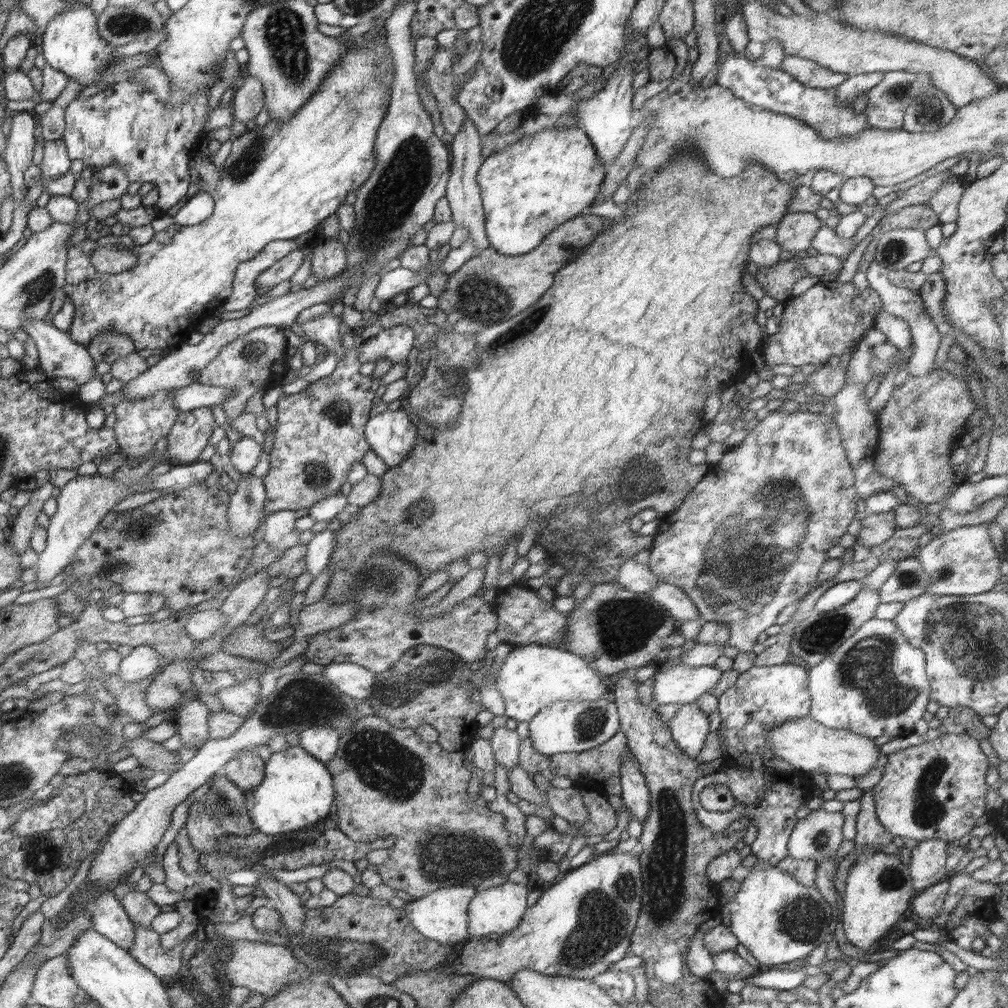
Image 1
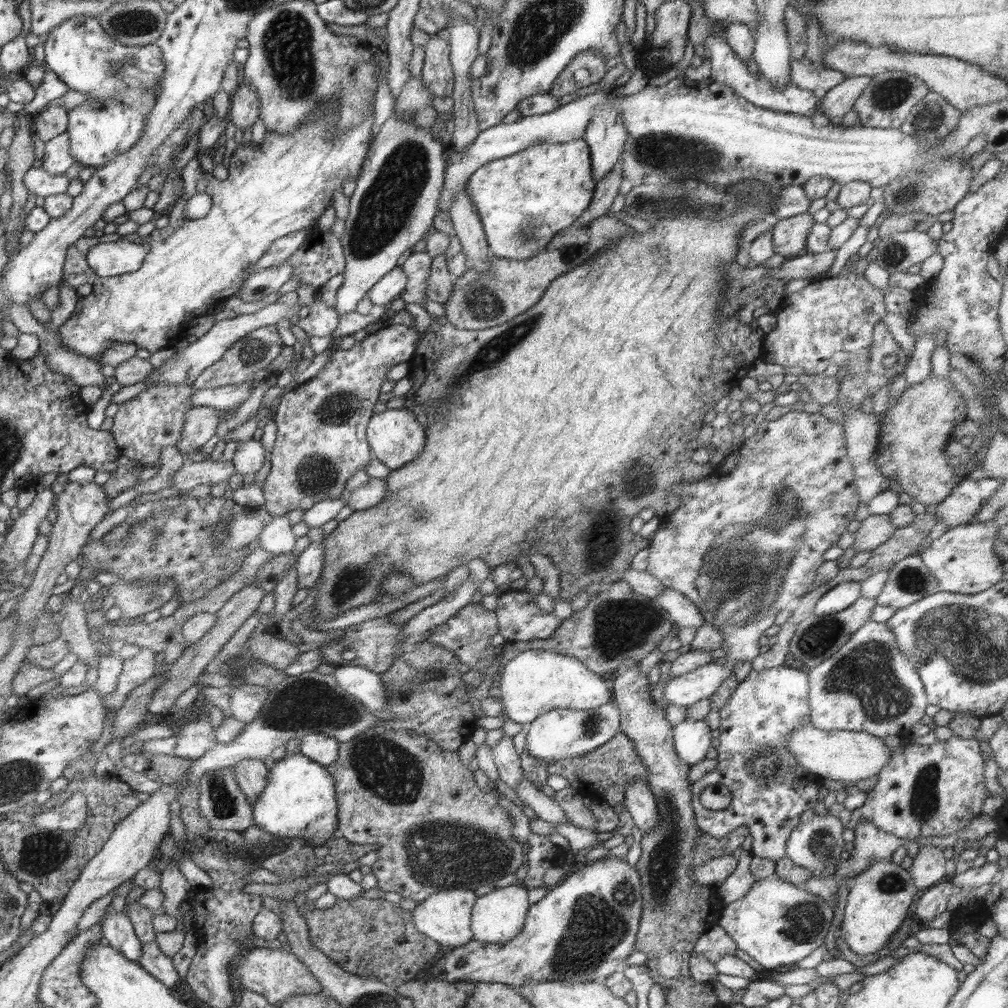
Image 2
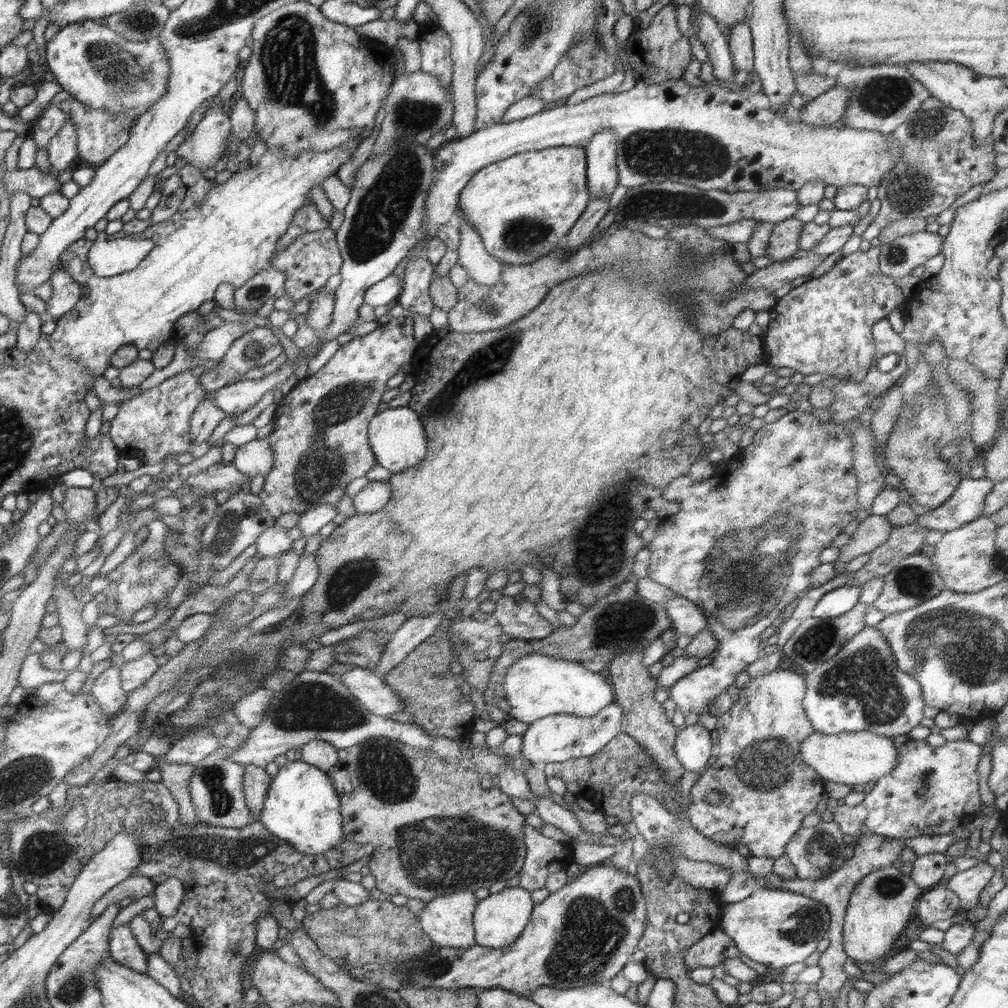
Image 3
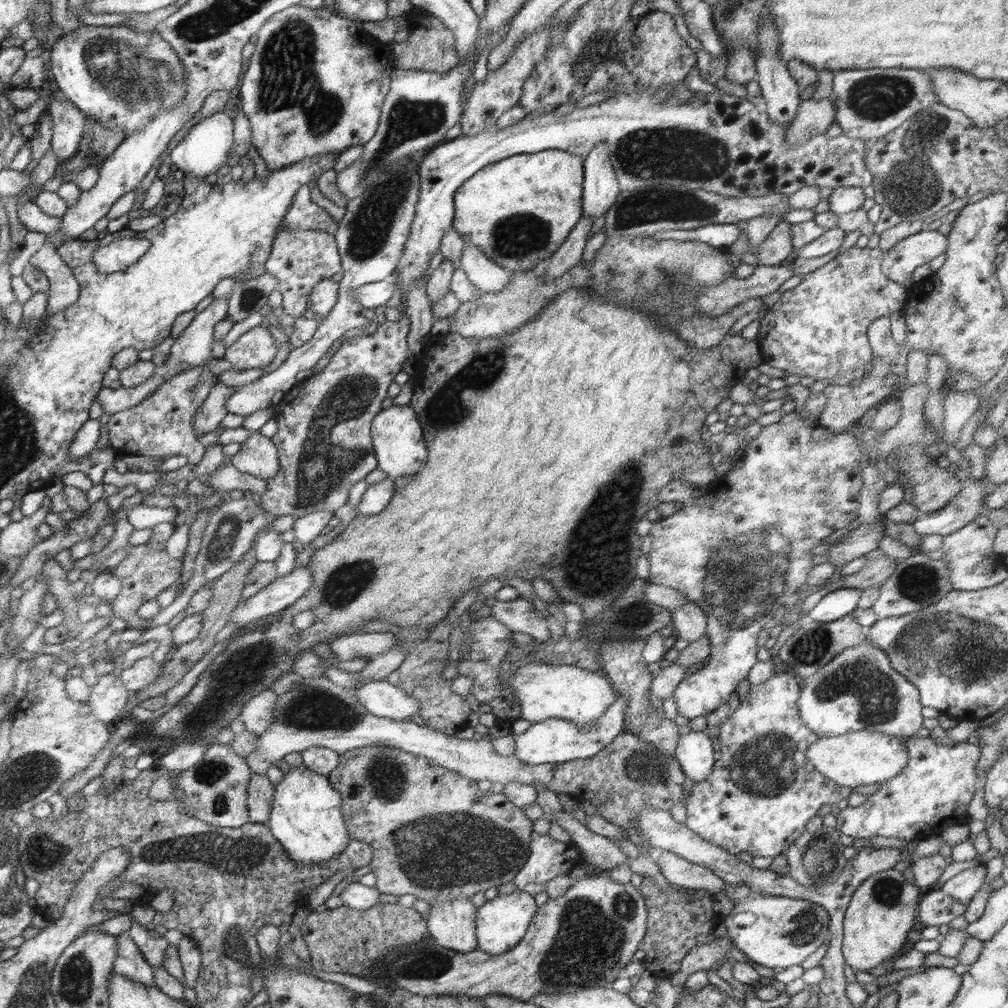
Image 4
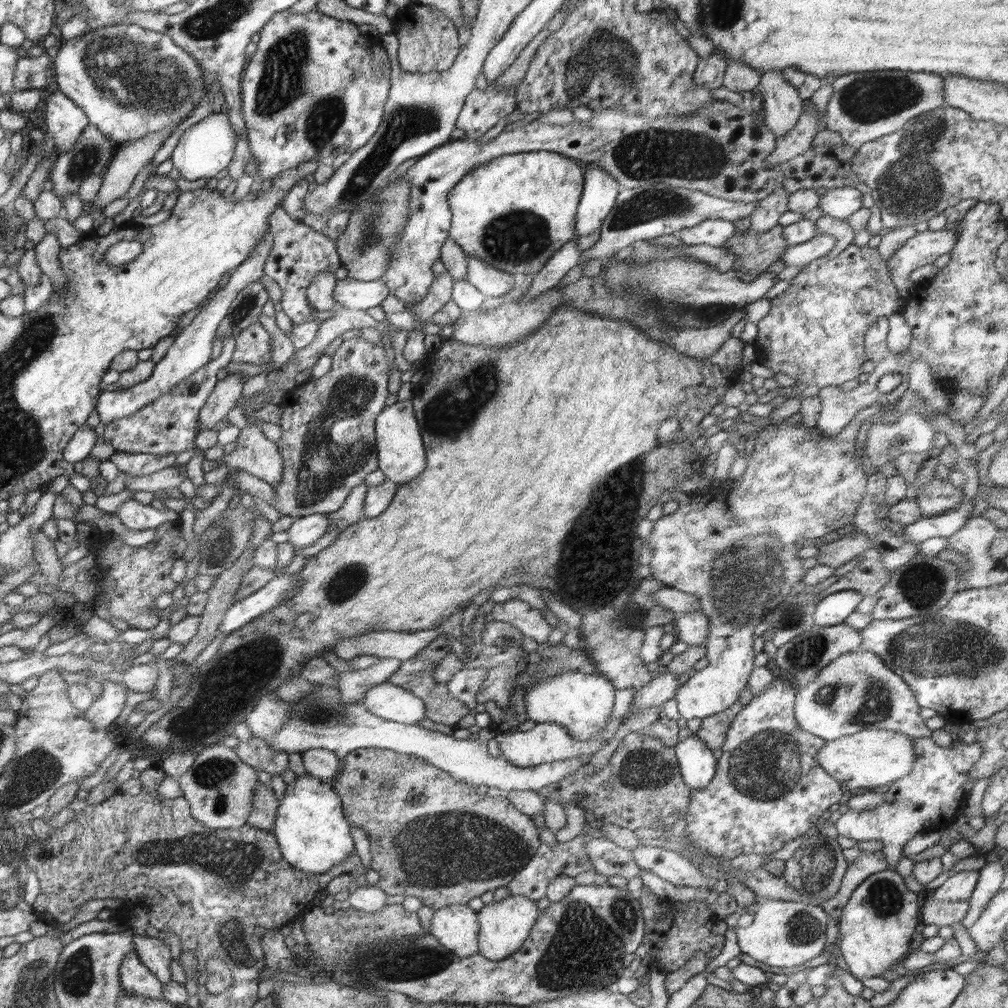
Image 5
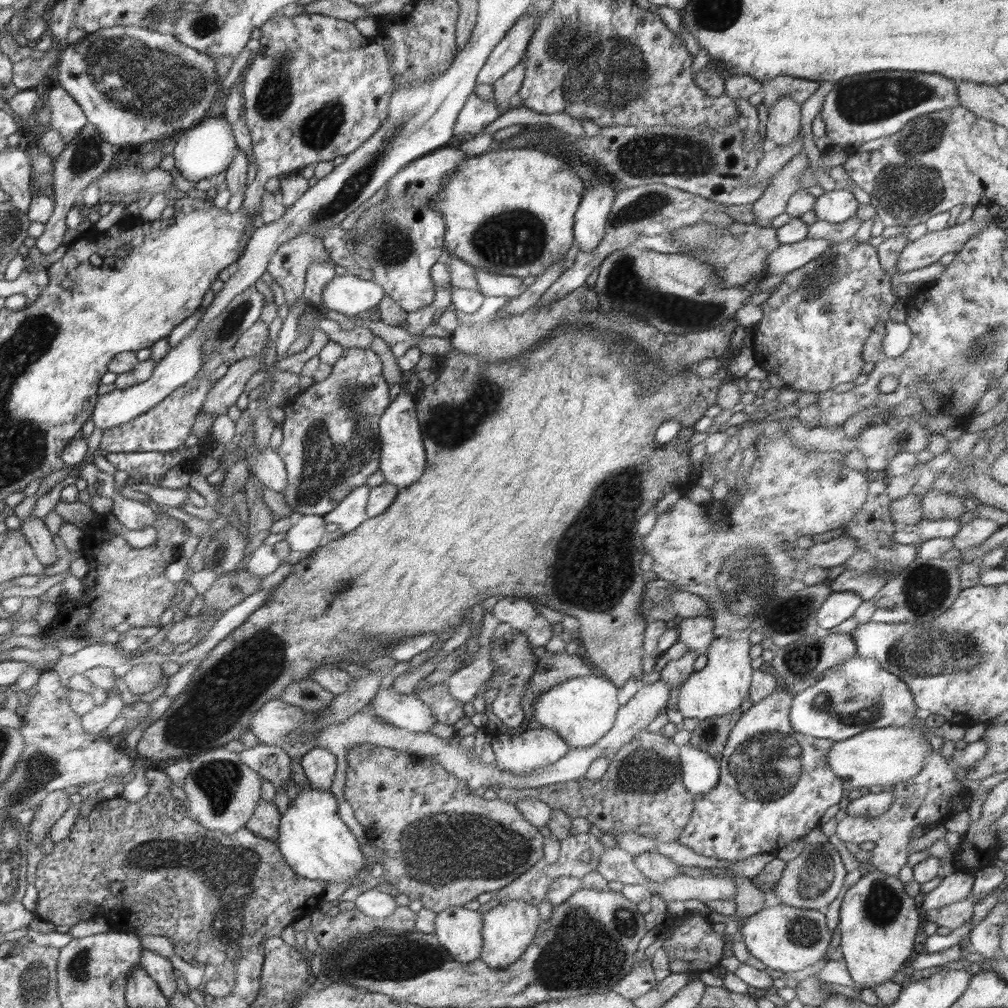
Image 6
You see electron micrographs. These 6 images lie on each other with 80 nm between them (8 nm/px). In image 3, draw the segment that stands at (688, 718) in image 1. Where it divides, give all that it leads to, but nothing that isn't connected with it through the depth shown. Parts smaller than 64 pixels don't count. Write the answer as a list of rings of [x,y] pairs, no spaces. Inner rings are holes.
[[[698,722],[695,725],[679,728],[675,745],[676,758],[688,772],[703,773],[710,756],[715,754],[710,731]]]

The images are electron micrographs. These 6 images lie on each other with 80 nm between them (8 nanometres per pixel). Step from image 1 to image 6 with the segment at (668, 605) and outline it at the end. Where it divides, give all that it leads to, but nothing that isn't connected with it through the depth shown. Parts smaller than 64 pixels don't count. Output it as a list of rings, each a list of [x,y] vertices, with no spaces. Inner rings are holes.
[[[696,616],[677,619],[679,641],[686,644],[689,650],[698,654],[707,654],[714,640],[714,621],[712,617]]]

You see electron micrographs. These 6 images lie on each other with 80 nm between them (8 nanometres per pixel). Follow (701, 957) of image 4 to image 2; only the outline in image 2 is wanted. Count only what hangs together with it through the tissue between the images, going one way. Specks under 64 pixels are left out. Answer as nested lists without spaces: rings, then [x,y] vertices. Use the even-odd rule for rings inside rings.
[[[715,924],[706,933],[700,936],[700,939],[695,942],[692,955],[703,956],[713,964],[718,962],[718,959],[727,954],[736,954],[737,944],[732,938],[721,928]]]

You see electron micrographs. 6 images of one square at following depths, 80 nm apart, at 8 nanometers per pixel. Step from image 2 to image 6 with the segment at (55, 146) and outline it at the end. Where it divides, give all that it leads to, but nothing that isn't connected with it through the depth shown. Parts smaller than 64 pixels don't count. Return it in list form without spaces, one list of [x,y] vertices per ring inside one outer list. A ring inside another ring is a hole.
[[[61,86],[52,87],[47,104],[53,118],[51,128],[58,130],[67,146],[86,126],[88,117],[78,101],[74,100],[74,97]]]

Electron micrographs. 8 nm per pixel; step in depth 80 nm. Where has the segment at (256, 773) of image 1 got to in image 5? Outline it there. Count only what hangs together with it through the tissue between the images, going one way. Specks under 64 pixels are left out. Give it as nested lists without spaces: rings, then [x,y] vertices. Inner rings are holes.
[[[257,782],[253,794],[253,808],[247,824],[258,830],[271,832],[274,828],[277,808],[280,801],[274,794],[272,786]]]

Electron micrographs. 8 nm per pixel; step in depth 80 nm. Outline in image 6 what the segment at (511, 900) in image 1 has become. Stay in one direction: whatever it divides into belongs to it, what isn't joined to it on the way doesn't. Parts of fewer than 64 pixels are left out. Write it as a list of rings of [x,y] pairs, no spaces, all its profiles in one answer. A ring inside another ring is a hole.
[[[512,900],[504,905],[482,913],[482,959],[490,968],[506,968],[518,960],[533,941],[542,918],[538,907],[520,900]]]

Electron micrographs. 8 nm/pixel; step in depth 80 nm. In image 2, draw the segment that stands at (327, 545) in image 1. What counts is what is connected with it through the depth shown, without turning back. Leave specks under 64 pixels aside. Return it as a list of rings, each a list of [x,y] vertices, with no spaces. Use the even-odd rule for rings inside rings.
[[[323,540],[310,544],[297,558],[297,585],[300,590],[311,589],[319,582],[324,566]]]

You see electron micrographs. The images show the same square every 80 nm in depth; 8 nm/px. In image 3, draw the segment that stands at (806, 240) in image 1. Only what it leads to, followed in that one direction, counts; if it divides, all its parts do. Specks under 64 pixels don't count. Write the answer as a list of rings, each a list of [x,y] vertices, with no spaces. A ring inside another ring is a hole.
[[[795,217],[776,223],[771,232],[765,256],[773,262],[782,262],[800,254],[798,237],[804,222]]]

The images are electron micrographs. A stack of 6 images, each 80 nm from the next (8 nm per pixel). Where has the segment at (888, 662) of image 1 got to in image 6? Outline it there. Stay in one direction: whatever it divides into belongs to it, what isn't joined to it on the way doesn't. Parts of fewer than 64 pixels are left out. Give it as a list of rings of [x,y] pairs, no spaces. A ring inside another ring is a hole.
[[[854,656],[854,658],[843,661],[828,669],[825,675],[816,684],[810,685],[802,692],[795,693],[790,709],[790,720],[795,732],[814,738],[830,739],[832,742],[840,742],[860,732],[873,728],[886,727],[912,727],[922,731],[931,742],[933,748],[940,749],[944,738],[934,735],[922,729],[920,723],[915,723],[912,718],[915,716],[917,706],[914,704],[913,694],[908,685],[895,674],[887,672],[878,665],[878,661]]]

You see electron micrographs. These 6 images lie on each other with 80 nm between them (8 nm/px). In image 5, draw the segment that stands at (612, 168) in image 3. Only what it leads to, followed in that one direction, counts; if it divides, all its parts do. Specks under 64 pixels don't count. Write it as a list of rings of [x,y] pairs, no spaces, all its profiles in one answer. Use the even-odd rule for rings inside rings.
[[[588,162],[582,167],[583,189],[575,218],[575,234],[588,236],[601,230],[616,202],[620,185],[598,164]]]

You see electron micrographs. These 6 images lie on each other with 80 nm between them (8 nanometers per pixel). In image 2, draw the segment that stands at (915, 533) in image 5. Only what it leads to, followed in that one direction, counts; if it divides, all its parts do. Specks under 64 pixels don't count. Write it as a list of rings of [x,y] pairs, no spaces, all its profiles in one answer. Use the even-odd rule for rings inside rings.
[[[964,475],[940,504],[936,505],[936,519],[950,529],[972,522],[987,498],[997,491],[1004,480],[986,478],[974,480]]]

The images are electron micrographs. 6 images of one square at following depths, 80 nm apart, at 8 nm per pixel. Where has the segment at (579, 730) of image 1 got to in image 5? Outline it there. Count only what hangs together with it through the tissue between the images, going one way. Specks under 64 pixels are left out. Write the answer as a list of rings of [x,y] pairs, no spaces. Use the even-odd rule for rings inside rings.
[[[631,688],[617,691],[615,693],[613,714],[611,714],[605,730],[599,732],[594,738],[591,738],[586,742],[574,740],[563,726],[559,726],[559,724],[554,724],[553,722],[544,722],[542,724],[536,723],[532,729],[527,731],[518,732],[513,728],[510,732],[497,732],[494,737],[496,742],[498,742],[500,750],[502,750],[500,757],[511,762],[518,768],[528,768],[544,763],[563,761],[574,757],[584,757],[589,759],[595,752],[602,749],[603,746],[611,746],[608,745],[607,742],[614,736],[614,734],[621,734],[622,720],[631,708],[631,702],[633,701],[634,695],[635,692]]]

